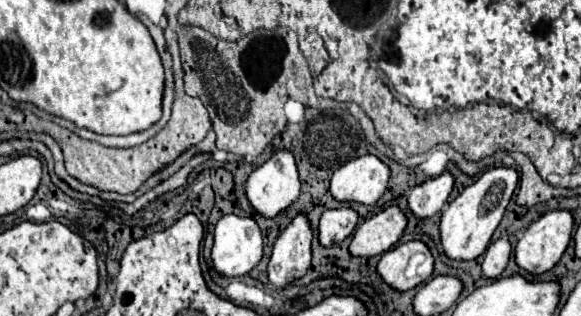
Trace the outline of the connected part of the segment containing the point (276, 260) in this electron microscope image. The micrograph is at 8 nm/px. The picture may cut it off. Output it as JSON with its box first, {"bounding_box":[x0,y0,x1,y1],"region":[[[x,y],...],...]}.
{"bounding_box":[267,214,313,290],"region":[[[299,214],[273,244],[273,254],[267,266],[269,284],[277,290],[305,276],[311,266],[313,232],[303,214]]]}

